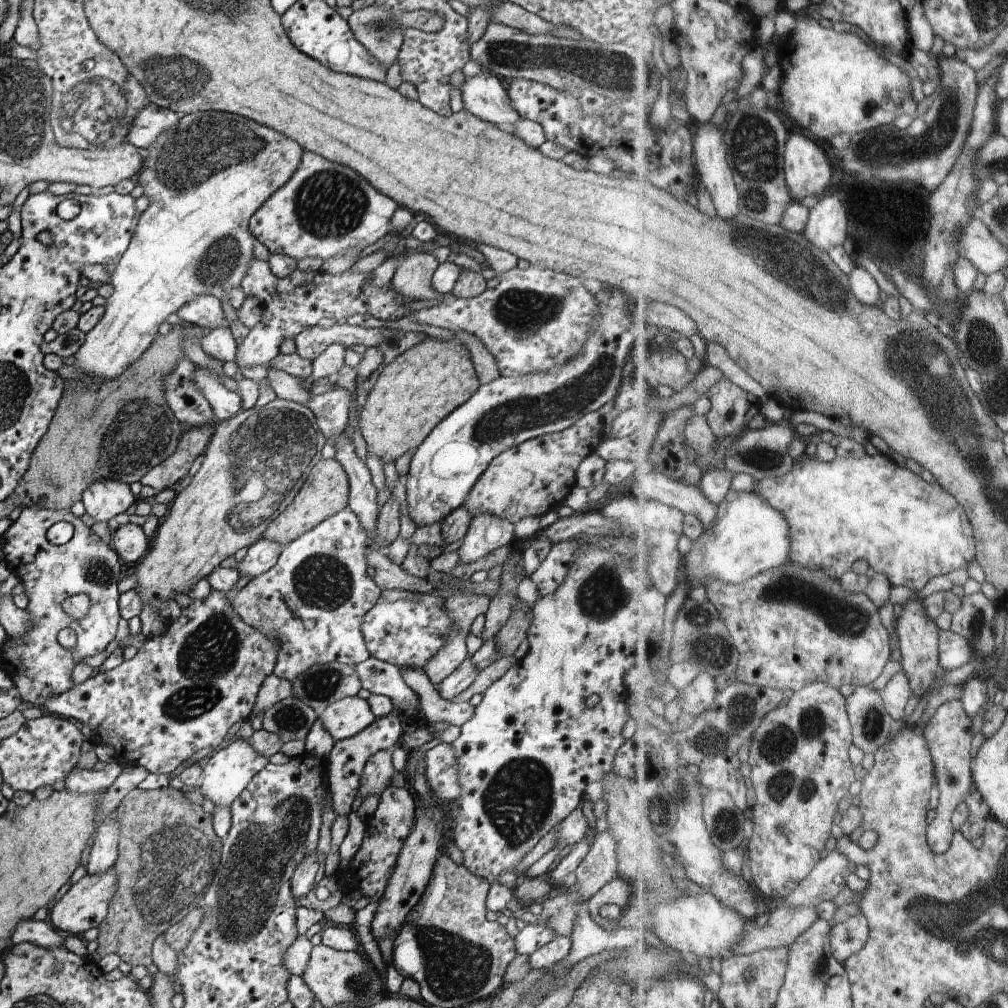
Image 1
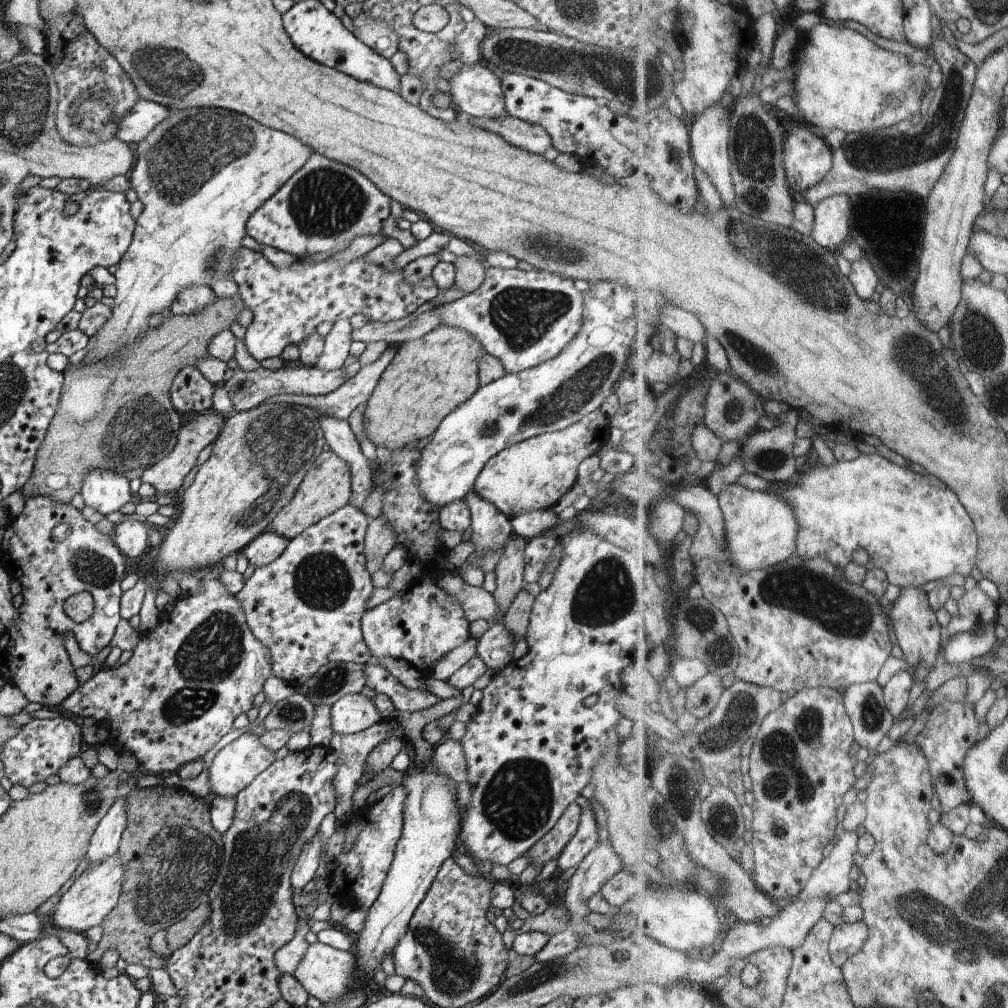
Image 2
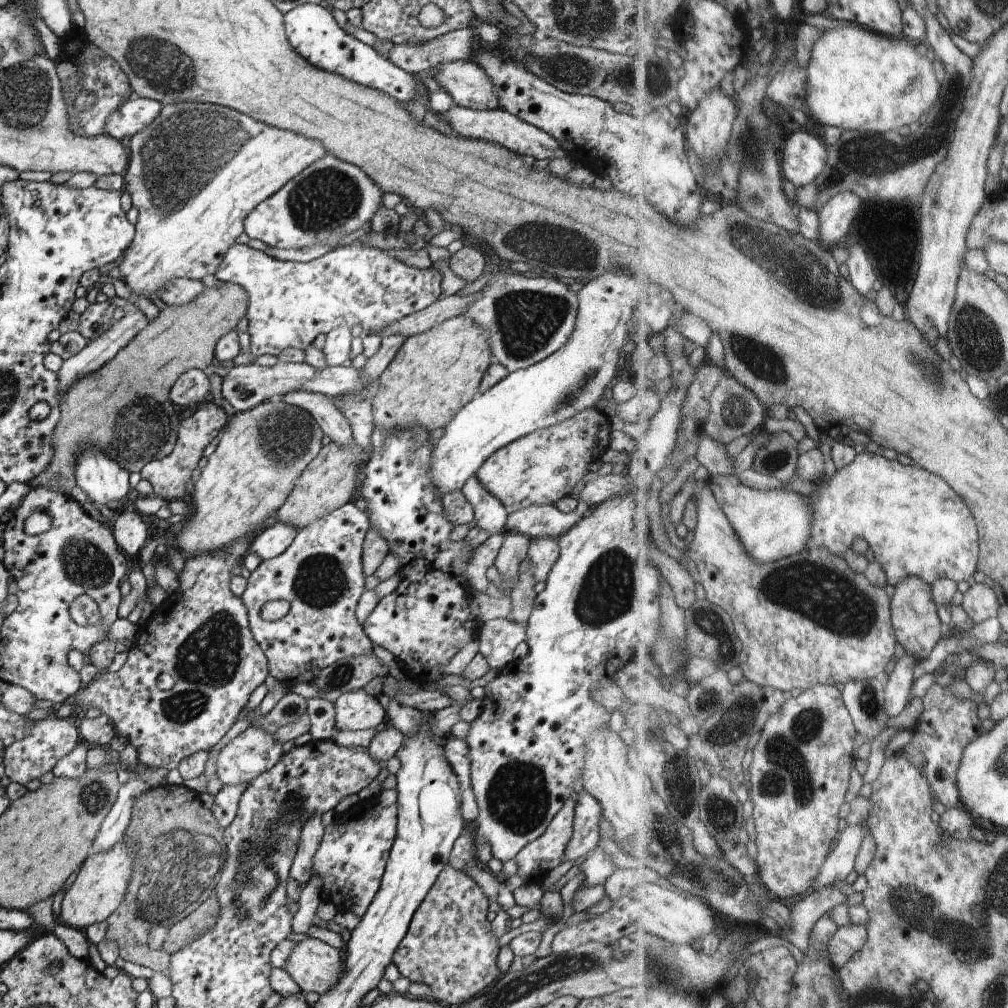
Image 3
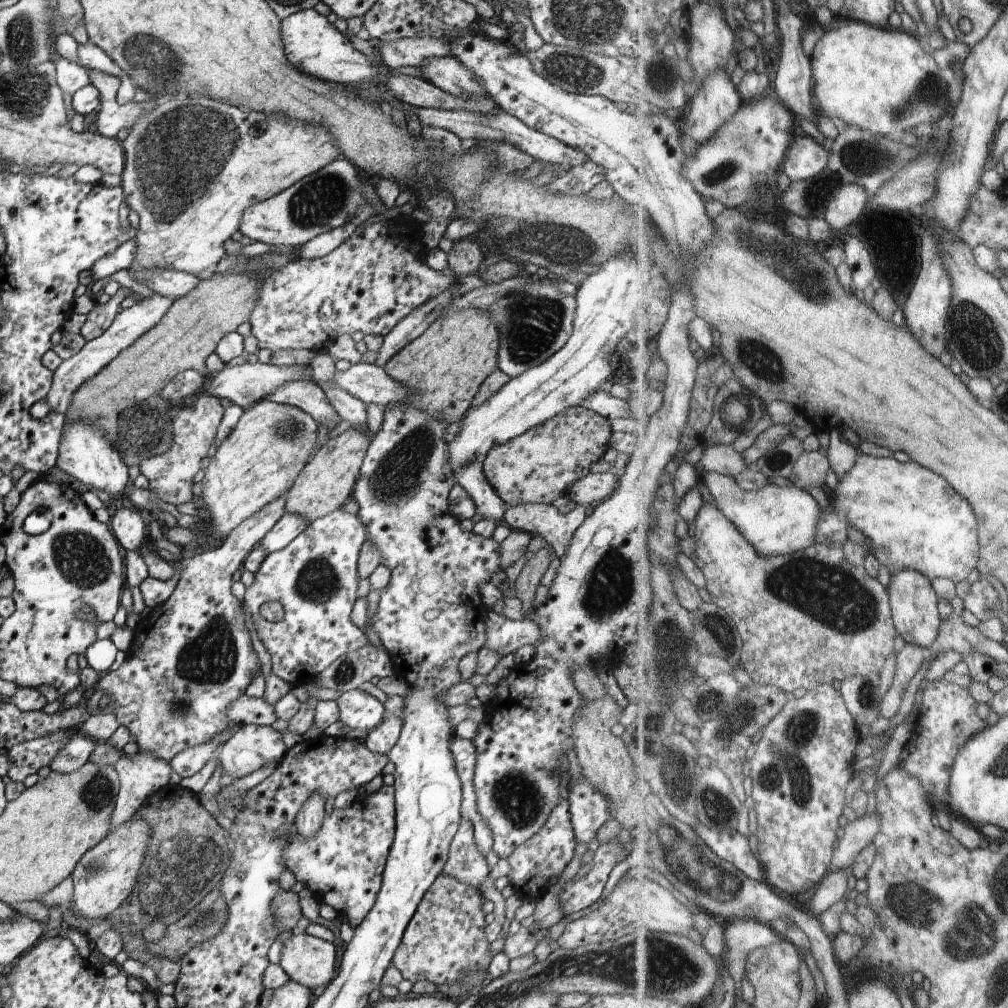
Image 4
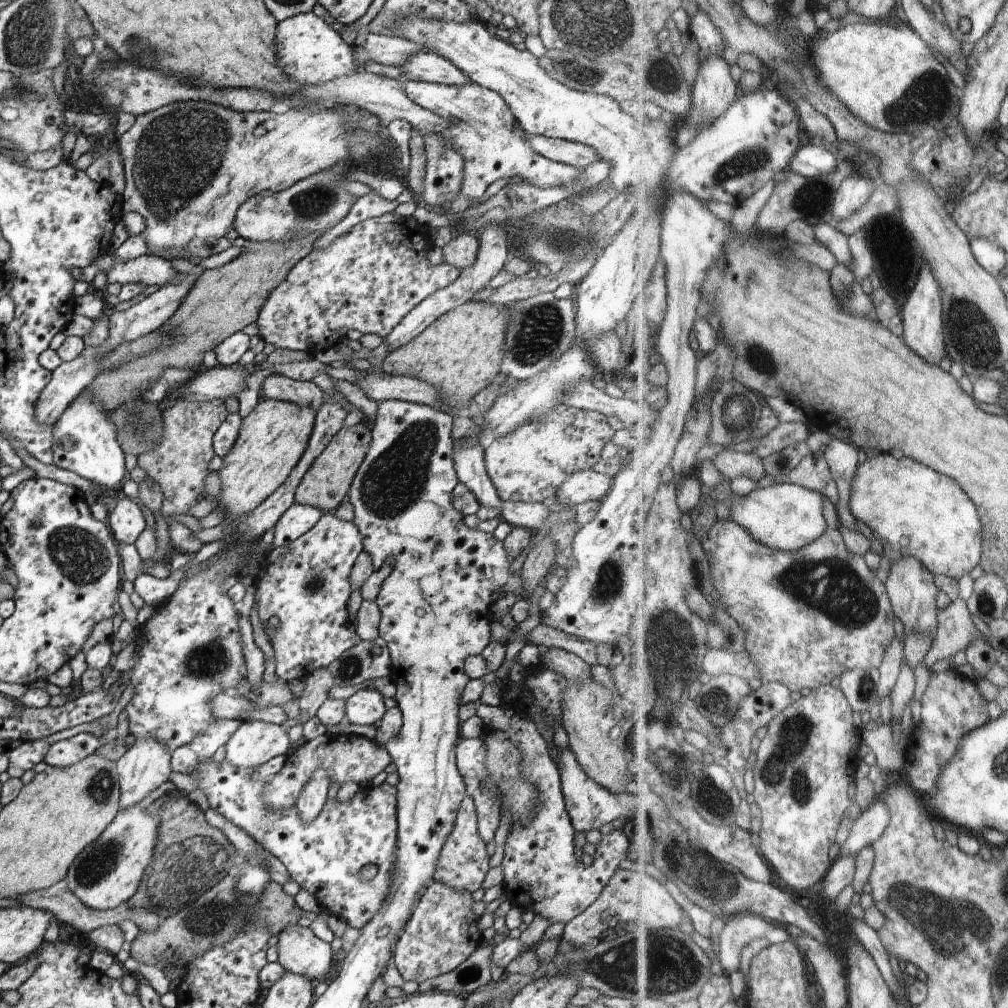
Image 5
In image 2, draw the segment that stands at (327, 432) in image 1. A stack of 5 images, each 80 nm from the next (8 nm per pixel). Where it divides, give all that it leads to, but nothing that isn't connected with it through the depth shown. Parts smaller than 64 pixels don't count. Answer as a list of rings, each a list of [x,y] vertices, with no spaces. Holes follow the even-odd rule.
[[[388,345],[384,353],[371,364],[361,366],[357,374],[348,379],[340,388],[327,395],[278,395],[276,403],[304,405],[315,410],[316,414],[326,413],[337,419],[347,419],[357,406],[370,398],[381,374],[394,358],[396,349]]]

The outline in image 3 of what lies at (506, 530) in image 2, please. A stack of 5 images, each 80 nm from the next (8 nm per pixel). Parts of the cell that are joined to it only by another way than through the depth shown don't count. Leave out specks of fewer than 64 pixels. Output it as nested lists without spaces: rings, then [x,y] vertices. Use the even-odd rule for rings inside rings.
[[[472,475],[461,488],[472,505],[476,526],[488,531],[489,536],[506,532],[507,510],[501,500],[488,492],[476,475]]]

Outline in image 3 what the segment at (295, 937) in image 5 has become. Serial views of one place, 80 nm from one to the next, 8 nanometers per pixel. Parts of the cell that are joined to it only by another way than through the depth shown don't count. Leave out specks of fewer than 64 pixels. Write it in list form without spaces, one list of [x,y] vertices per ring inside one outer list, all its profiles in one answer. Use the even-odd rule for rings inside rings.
[[[309,937],[297,942],[283,968],[302,992],[325,994],[343,973],[340,951],[323,940]]]

